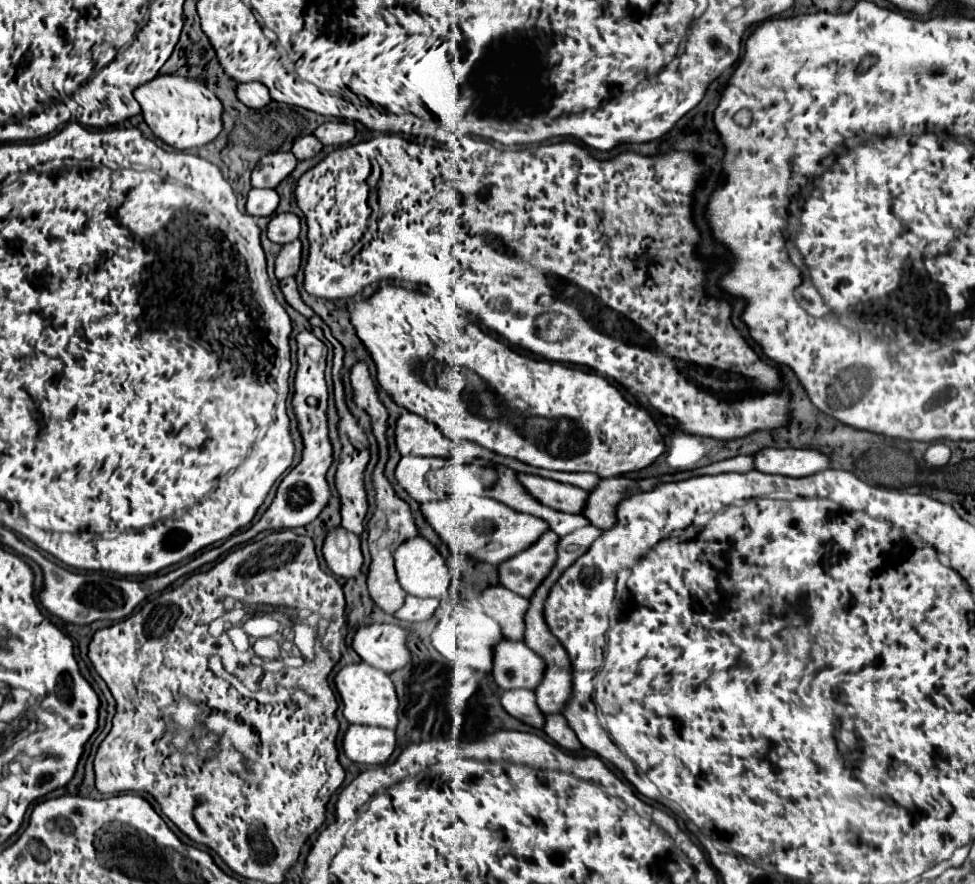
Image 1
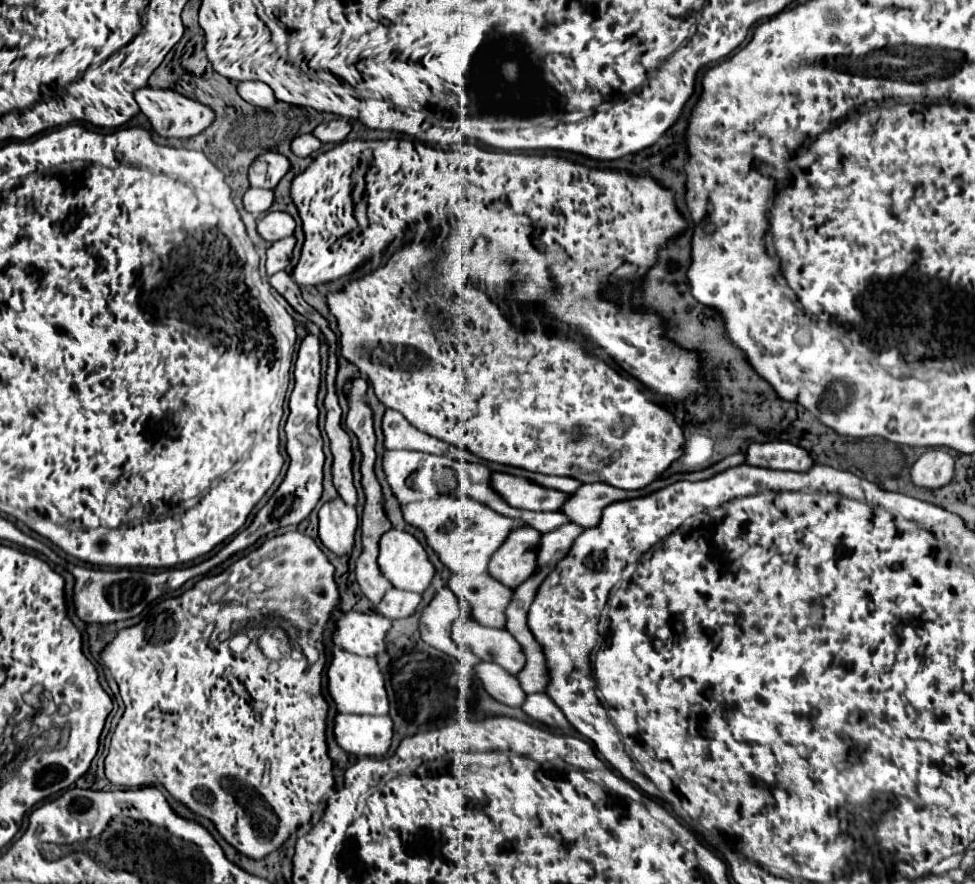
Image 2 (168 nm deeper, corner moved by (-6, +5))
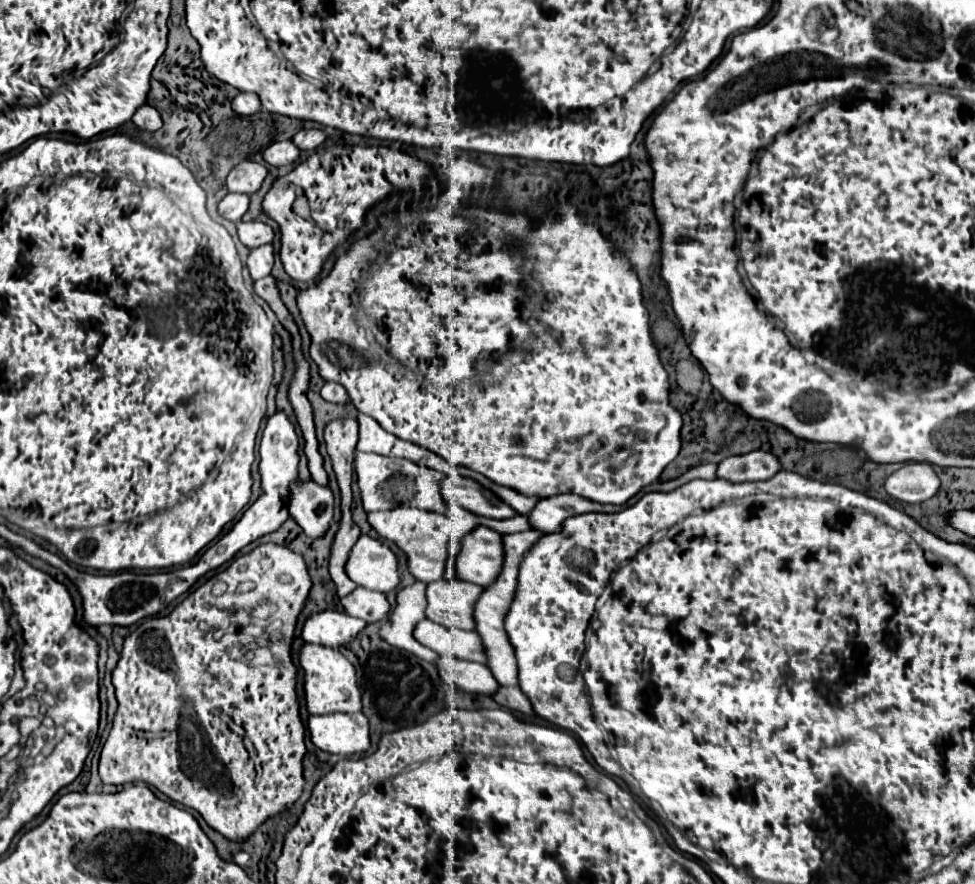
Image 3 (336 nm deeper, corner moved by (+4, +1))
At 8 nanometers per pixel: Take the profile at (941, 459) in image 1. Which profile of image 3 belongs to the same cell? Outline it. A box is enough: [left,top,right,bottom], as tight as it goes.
[884,463,940,503]

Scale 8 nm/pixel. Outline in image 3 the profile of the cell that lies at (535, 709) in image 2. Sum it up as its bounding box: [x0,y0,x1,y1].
[494,687,534,717]

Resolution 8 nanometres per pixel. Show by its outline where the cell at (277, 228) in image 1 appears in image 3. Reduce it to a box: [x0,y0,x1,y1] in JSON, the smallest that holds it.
[236,221,274,249]

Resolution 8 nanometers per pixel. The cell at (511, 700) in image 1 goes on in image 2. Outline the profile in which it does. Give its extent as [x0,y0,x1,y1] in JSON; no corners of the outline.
[476,661,526,707]

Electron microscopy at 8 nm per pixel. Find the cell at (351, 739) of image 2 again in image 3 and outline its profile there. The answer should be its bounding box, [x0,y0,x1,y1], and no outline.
[310,713,370,755]

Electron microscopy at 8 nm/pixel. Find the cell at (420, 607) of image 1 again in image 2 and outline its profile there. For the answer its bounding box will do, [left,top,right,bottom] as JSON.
[376,589,420,619]

